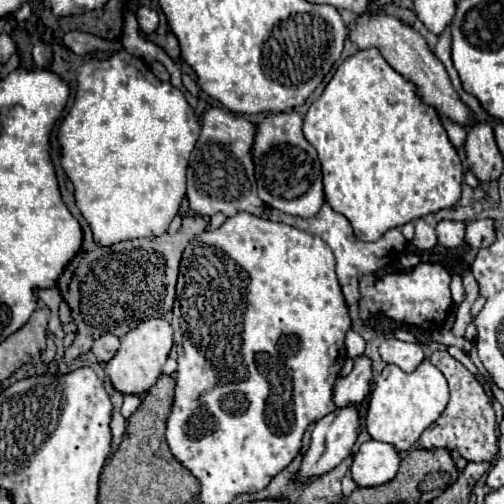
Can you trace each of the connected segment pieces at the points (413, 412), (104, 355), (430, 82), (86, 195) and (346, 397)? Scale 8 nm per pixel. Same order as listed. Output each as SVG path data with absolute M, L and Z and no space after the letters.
M426 358L414 372L404 372L394 364L388 364L380 376L376 376L374 390L370 394L366 428L374 440L390 442L396 450L408 450L420 434L444 412L448 404L448 382L444 374Z
M112 334L108 336L100 336L94 346L92 346L92 354L98 358L98 362L108 362L110 358L114 358L114 354L120 348L120 340Z
M358 16L356 28L350 30L350 40L354 44L358 44L362 50L368 46L374 46L382 52L384 60L404 78L412 80L418 86L418 92L422 96L422 100L430 106L434 106L438 110L440 116L448 116L450 120L458 122L458 124L468 124L472 118L470 108L460 102L456 90L450 84L450 78L442 66L442 62L434 56L434 52L428 48L426 40L412 28L412 26L404 26L400 20L396 20L394 16Z
M116 52L108 60L90 60L78 70L78 92L76 92L76 98L74 98L74 104L72 104L70 112L66 114L66 118L64 118L62 126L60 126L58 142L60 142L60 152L62 152L62 168L66 170L68 178L76 186L76 190L74 190L76 206L80 208L82 216L88 220L96 244L112 246L116 242L124 242L124 240L132 240L132 238L160 236L160 234L164 234L168 230L168 226L170 226L172 218L178 214L180 202L182 202L182 198L186 194L186 168L188 168L190 152L192 152L192 148L194 148L194 144L198 140L198 134L200 134L200 124L198 124L198 118L196 118L192 106L188 104L184 92L174 88L170 82L158 80L146 68L144 60L134 58L128 52Z
M366 354L354 358L352 372L344 378L338 378L334 384L334 404L338 408L344 408L346 404L360 404L370 390L370 378L372 360Z

